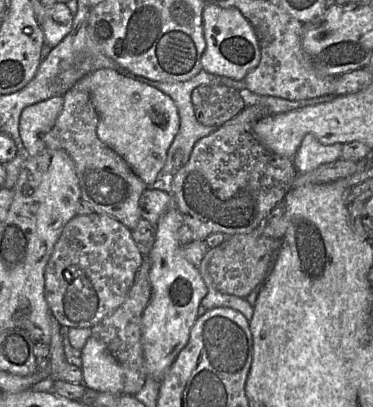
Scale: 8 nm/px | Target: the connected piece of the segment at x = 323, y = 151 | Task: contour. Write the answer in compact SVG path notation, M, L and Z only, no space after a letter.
M312 134L304 136L293 162L298 173L307 173L319 166L340 159L343 144L324 145Z

